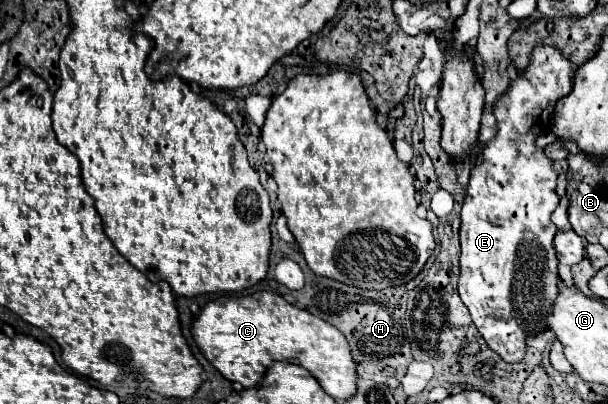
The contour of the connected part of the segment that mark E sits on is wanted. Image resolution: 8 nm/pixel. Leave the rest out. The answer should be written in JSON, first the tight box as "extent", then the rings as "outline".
{"extent":[458,46,574,364],"outline":[[[538,46],[532,54],[530,66],[522,74],[518,74],[518,80],[506,90],[506,94],[496,102],[492,110],[498,118],[498,134],[488,144],[484,144],[484,150],[480,152],[478,162],[472,168],[470,184],[462,206],[462,256],[458,292],[462,302],[470,310],[472,322],[476,324],[490,350],[494,350],[502,360],[510,364],[522,362],[522,358],[526,356],[528,336],[548,330],[548,310],[552,310],[552,302],[556,300],[560,286],[558,260],[552,242],[558,228],[550,220],[550,214],[560,202],[558,194],[554,192],[558,174],[552,170],[552,160],[544,156],[544,150],[538,150],[534,146],[534,140],[542,132],[542,126],[550,122],[556,102],[572,90],[572,84],[574,82],[570,62],[556,48]]]}

